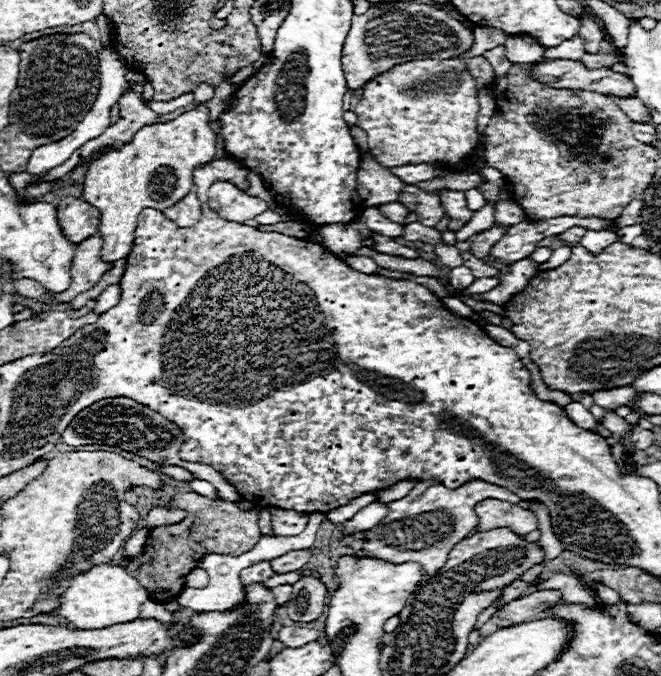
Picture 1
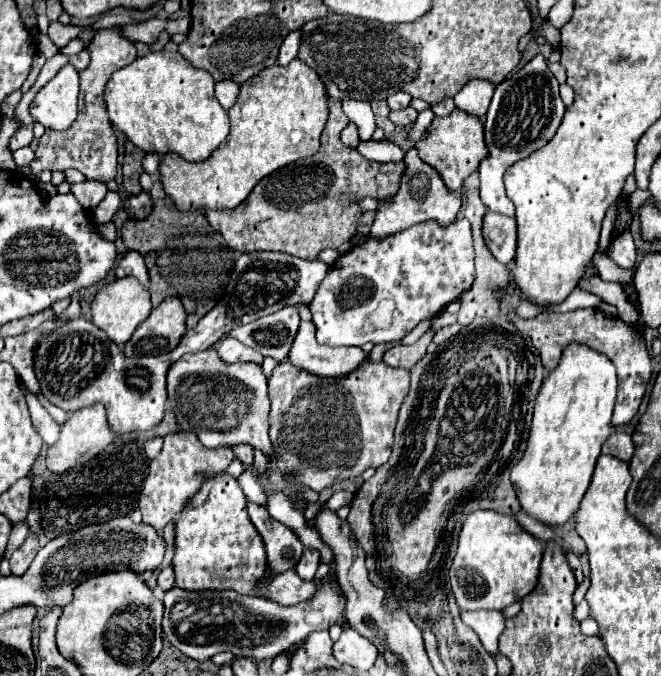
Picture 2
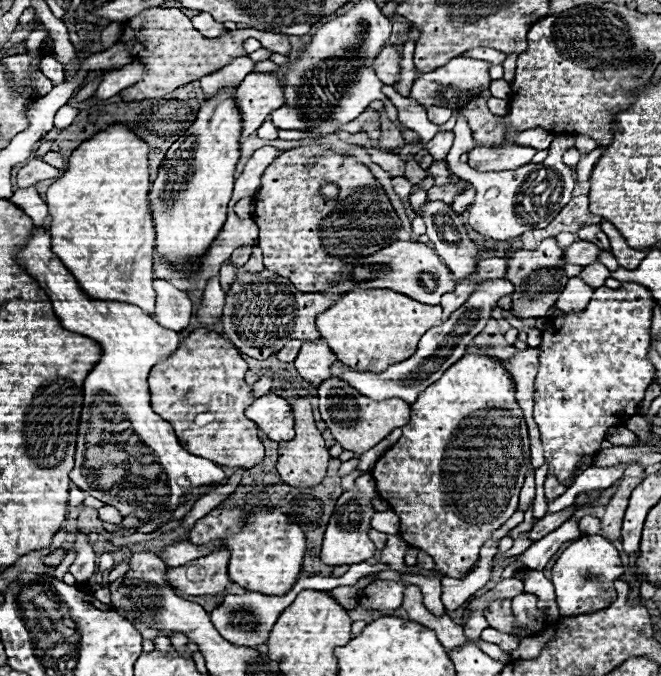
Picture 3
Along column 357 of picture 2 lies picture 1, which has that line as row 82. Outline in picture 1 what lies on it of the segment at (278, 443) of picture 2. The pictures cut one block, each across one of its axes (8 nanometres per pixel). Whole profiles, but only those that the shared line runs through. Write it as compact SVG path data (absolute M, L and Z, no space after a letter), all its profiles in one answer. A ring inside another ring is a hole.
M414 60L398 64L362 88L362 100L354 110L358 116L358 128L362 128L368 136L370 154L380 166L394 168L406 164L436 162L448 170L464 166L468 156L472 156L480 146L476 124L478 112L478 84L466 68L464 60Z

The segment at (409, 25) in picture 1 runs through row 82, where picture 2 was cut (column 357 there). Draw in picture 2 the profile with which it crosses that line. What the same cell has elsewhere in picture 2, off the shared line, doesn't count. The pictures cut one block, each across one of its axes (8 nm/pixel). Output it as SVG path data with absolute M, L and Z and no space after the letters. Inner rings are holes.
M302 322L298 328L298 334L294 338L294 344L290 348L288 362L294 366L308 370L318 376L346 376L350 374L358 364L362 364L366 358L366 352L362 348L332 348L318 344L314 338L314 324Z

